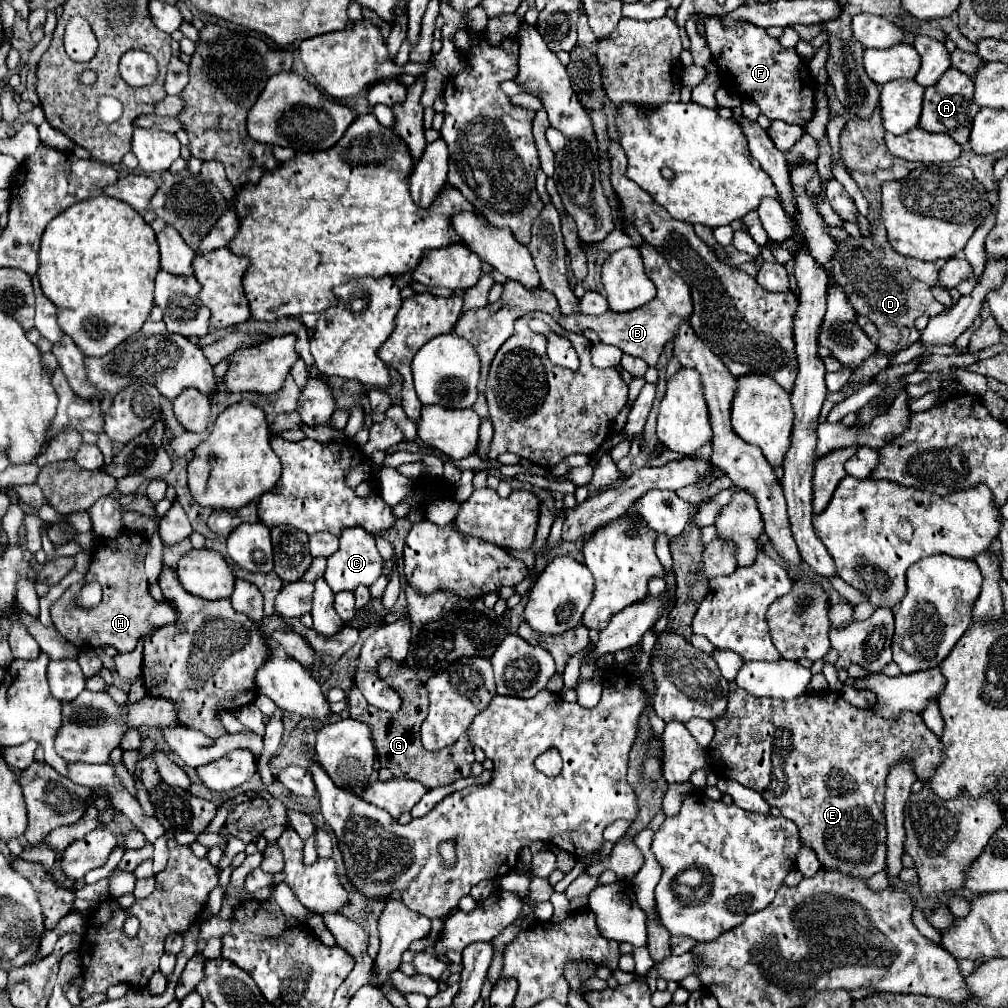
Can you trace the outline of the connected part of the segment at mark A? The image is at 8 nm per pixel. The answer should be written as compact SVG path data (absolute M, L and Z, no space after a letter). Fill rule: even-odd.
M949 68L935 86L925 88L925 102L919 126L927 132L943 132L949 134L957 144L965 144L971 132L971 122L979 112L979 106L973 100L973 80L957 68Z

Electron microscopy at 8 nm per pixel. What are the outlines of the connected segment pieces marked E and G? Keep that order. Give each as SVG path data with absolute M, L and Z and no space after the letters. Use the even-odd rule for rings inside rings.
M729 682L727 712L723 712L723 716L719 720L713 720L713 726L715 726L715 736L713 736L713 742L707 750L709 752L709 768L719 778L735 780L735 782L759 792L769 806L777 806L785 818L789 818L797 824L799 834L801 834L801 842L817 854L821 866L837 868L845 874L863 876L863 878L871 878L873 874L881 872L887 864L885 862L887 860L887 854L885 854L887 834L885 834L885 824L883 824L883 792L885 792L885 776L889 772L889 766L895 764L897 760L903 760L903 756L907 756L909 760L915 762L913 766L915 766L917 776L919 778L929 778L933 774L933 768L943 760L939 738L923 724L921 716L915 716L915 712L901 712L899 720L883 720L883 716L879 716L875 710L861 710L861 708L851 706L837 692L821 692L821 694L819 692L809 692L809 694L801 694L793 700L771 700L771 698L751 696L749 692L743 692L743 688L739 688L735 682Z
M381 660L379 670L383 670L383 680L387 680L387 684L391 684L391 688L395 688L399 692L399 696L403 700L401 710L397 714L377 710L375 706L371 706L363 698L363 694L355 686L347 698L347 706L349 706L351 718L355 718L355 720L359 720L371 728L373 744L377 748L377 758L379 758L381 768L389 768L395 778L417 780L427 790L431 790L435 786L447 786L459 778L471 776L471 764L475 762L475 756L473 756L473 744L469 740L469 734L465 732L463 736L459 736L459 742L455 742L453 746L443 748L439 752L425 750L421 746L421 740L419 740L419 726L421 726L421 722L429 710L425 686L419 682L415 672L411 672L411 668L407 668L403 662Z

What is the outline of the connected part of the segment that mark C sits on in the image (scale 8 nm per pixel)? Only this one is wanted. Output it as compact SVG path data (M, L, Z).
M345 528L339 536L339 550L327 558L325 580L333 592L355 590L359 584L371 586L381 574L381 554L375 548L375 538L363 528Z

